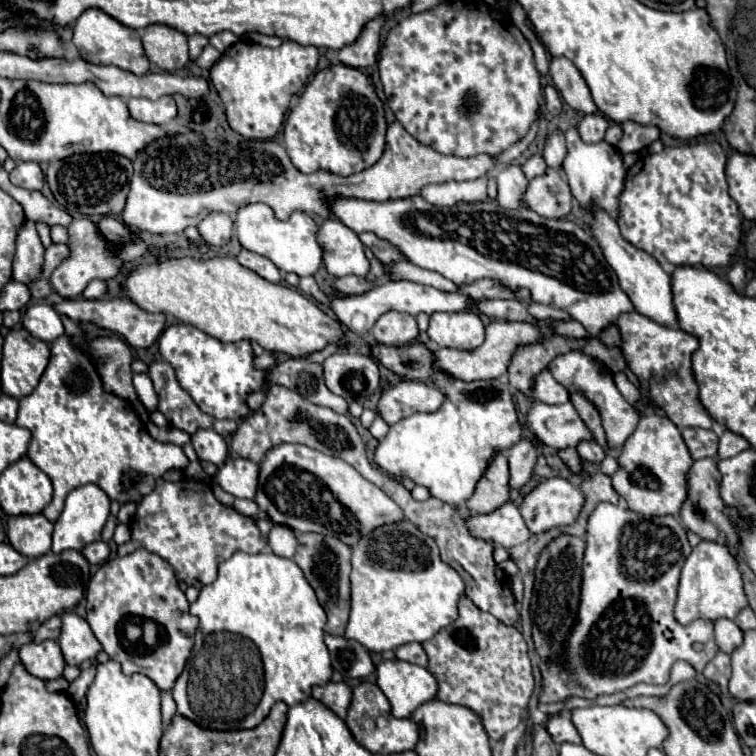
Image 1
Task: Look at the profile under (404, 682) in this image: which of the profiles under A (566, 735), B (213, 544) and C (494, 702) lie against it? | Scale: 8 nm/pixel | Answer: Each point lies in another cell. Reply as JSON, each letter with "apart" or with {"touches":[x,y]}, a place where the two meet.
{"A":"apart","B":"apart","C":{"touches":[435,680]}}

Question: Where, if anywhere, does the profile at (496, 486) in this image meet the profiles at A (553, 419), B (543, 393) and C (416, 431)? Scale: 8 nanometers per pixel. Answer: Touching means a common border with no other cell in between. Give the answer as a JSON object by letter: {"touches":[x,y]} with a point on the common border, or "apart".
{"A":"apart","B":"apart","C":{"touches":[482,476]}}

